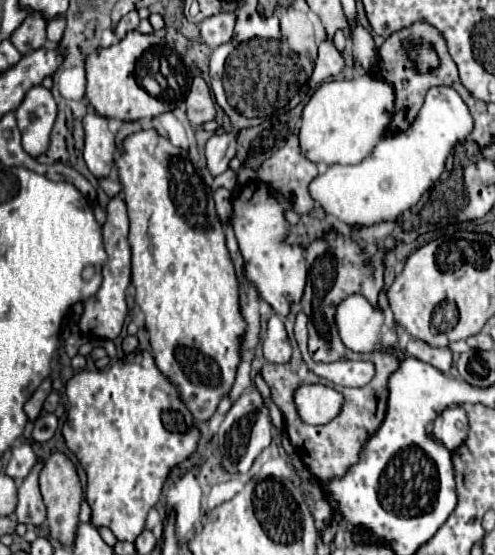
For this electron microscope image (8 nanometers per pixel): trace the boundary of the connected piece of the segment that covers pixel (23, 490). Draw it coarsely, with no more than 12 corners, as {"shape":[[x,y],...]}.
{"shape":[[42,463],[18,487],[16,517],[42,525],[46,507],[38,489]]}

